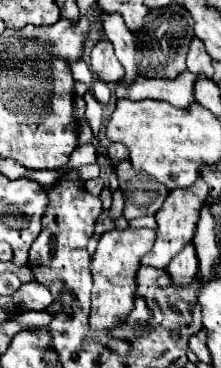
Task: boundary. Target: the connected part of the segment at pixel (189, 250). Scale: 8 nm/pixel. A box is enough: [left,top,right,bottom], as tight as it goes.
[168,244,198,284]

